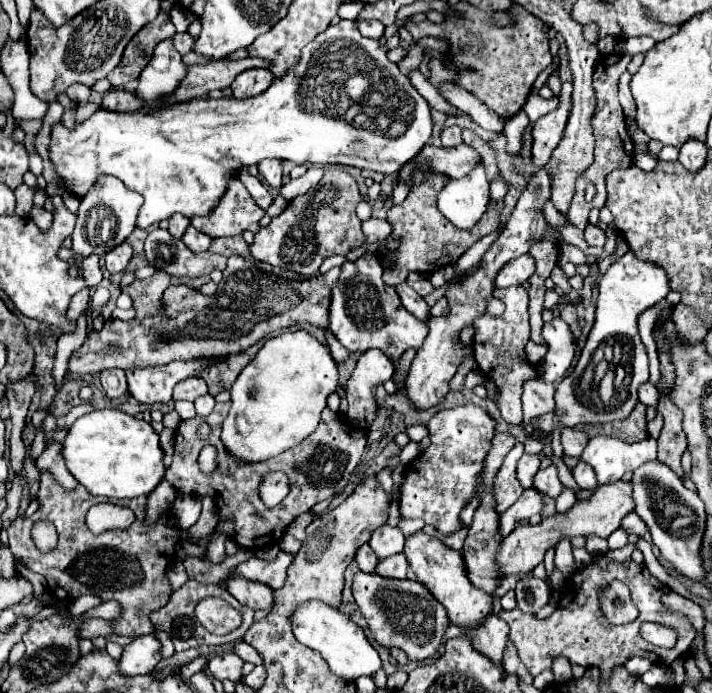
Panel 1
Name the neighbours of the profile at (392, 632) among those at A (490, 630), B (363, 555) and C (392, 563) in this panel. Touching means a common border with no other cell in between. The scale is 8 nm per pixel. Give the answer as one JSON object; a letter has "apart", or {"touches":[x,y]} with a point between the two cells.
{"A":"apart","B":{"touches":[366,571]},"C":{"touches":[389,577]}}

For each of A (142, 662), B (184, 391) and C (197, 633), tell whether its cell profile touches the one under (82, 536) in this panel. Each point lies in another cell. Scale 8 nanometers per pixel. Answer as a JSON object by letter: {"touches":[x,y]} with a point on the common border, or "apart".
{"A":{"touches":[143,634]},"B":"apart","C":{"touches":[157,609]}}

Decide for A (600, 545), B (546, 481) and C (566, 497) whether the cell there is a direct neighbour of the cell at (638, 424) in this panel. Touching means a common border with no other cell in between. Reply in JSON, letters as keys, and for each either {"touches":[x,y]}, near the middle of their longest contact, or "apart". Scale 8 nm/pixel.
{"A":"apart","B":"apart","C":"apart"}

